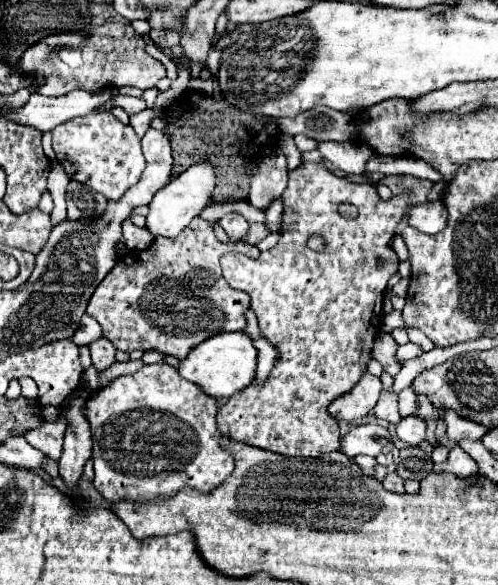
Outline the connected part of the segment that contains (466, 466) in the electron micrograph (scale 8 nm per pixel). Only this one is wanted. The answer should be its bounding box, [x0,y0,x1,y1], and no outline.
[433,445,477,477]

